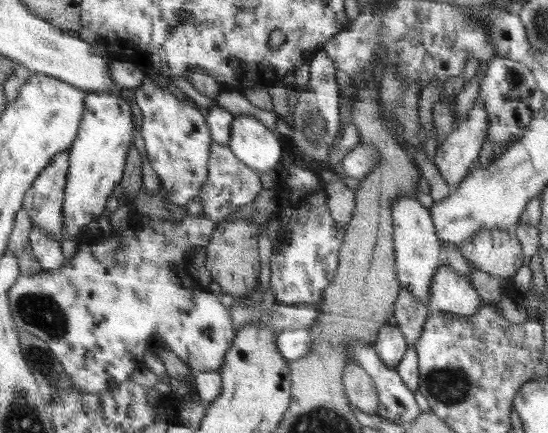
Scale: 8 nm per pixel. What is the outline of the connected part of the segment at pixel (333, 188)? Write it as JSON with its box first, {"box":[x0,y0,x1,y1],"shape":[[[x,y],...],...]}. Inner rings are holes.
{"box":[324,169,356,227],"shape":[[[335,169],[333,180],[324,187],[332,218],[343,227],[353,217],[356,201],[355,192],[345,185],[340,176],[341,173]]]}

